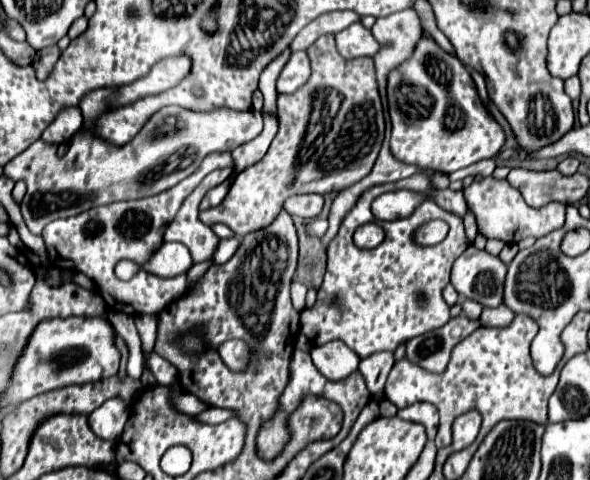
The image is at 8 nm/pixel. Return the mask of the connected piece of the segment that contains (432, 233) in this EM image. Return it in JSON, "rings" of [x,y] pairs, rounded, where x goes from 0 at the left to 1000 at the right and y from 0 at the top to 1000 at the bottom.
{"rings":[[[725,460],[712,469],[702,485],[702,500],[715,513],[729,513],[746,506],[759,485],[759,469],[753,460]]]}

